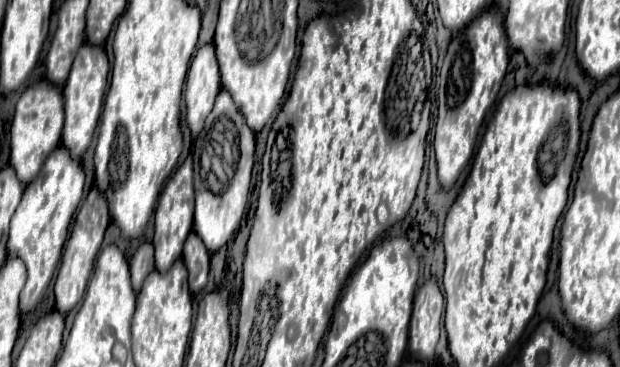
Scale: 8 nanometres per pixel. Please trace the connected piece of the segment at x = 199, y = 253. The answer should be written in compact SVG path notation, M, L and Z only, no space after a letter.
M191 231L185 245L183 245L183 263L189 271L189 289L191 293L197 293L207 283L209 273L209 253L203 245L203 241Z

